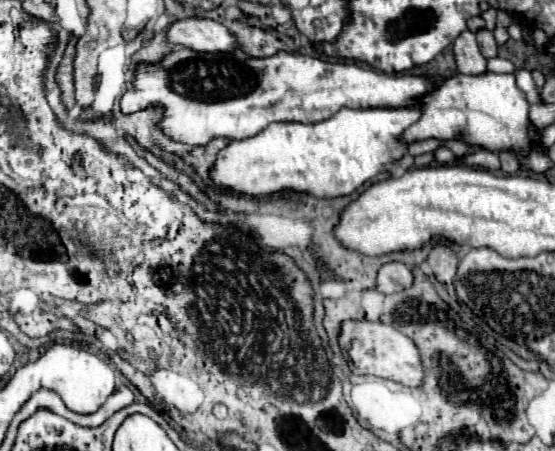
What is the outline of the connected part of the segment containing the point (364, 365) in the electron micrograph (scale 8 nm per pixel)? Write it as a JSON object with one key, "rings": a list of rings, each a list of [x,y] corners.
{"rings":[[[346,320],[340,326],[338,346],[348,354],[352,374],[372,374],[400,382],[404,386],[422,384],[424,372],[420,366],[420,352],[406,334],[398,332],[388,324],[370,322],[370,320]]]}

